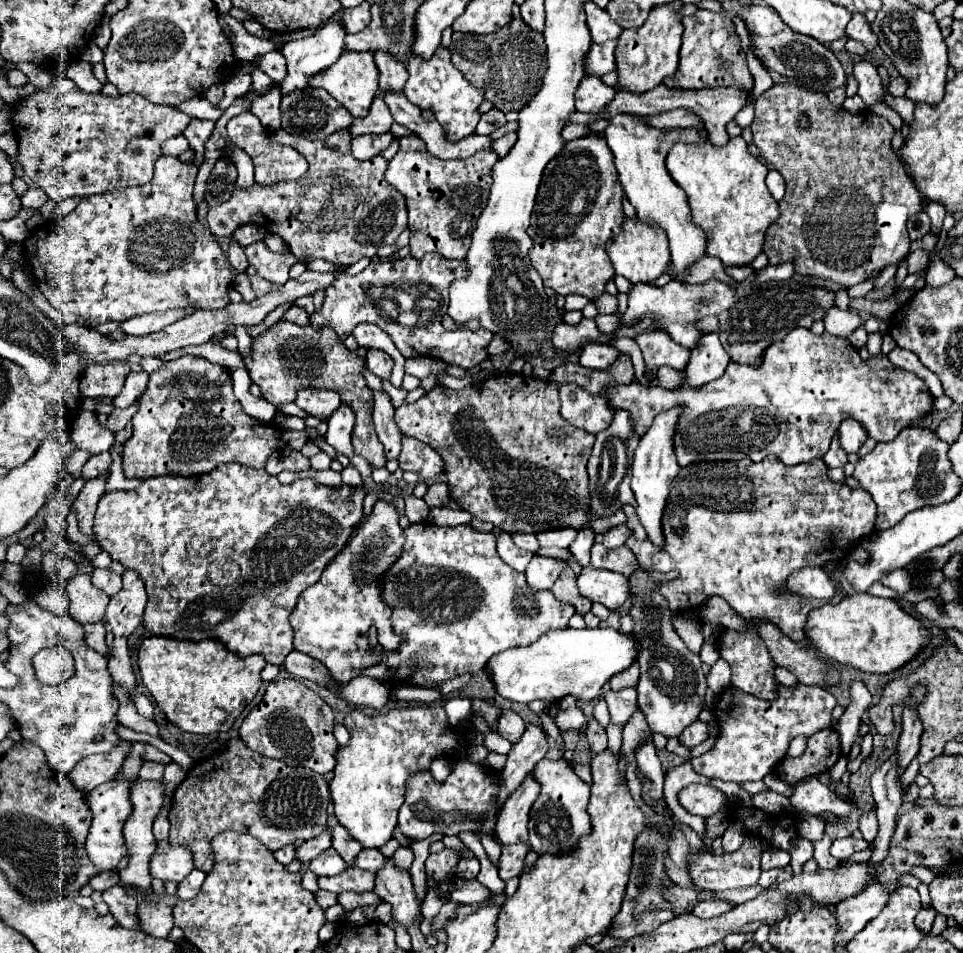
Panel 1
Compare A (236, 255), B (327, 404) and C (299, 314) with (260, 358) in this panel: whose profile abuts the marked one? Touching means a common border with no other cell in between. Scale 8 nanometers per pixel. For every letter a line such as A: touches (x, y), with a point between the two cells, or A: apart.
A: apart
B: touches (319, 387)
C: touches (294, 323)

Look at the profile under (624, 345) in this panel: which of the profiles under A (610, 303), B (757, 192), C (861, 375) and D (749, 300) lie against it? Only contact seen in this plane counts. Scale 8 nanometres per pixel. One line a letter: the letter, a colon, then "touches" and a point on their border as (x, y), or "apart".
A: apart
B: apart
C: touches (641, 382)
D: touches (622, 337)

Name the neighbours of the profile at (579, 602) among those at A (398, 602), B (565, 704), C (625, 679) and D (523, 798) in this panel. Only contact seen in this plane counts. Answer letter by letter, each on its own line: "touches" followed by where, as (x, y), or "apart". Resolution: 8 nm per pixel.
A: touches (563, 601)
B: apart
C: apart
D: apart

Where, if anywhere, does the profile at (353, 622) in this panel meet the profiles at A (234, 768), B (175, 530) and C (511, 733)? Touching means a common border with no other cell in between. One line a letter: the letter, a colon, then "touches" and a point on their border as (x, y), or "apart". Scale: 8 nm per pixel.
A: apart
B: touches (308, 587)
C: apart

